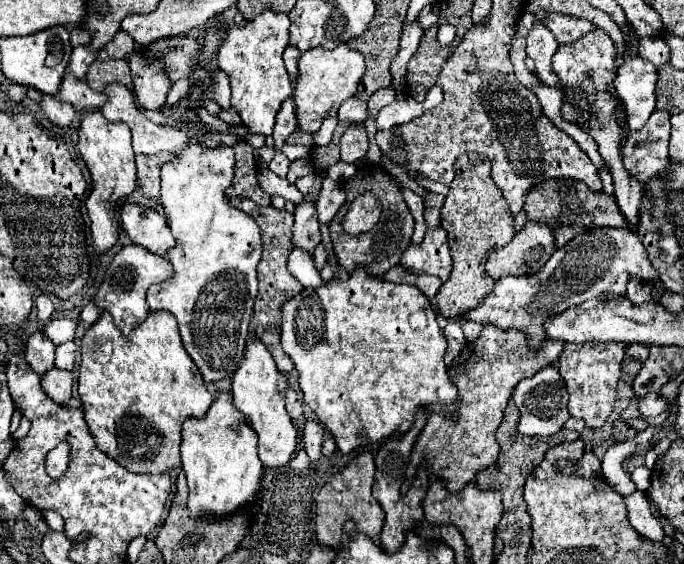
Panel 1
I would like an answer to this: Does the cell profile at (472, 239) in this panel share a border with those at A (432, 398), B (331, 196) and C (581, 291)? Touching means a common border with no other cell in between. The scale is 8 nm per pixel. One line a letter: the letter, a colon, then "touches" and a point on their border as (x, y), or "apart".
A: touches (436, 312)
B: apart
C: touches (479, 301)

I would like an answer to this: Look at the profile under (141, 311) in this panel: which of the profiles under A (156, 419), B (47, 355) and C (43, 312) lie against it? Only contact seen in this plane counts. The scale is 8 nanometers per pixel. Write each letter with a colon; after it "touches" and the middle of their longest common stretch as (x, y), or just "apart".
A: touches (119, 327)
B: apart
C: apart

